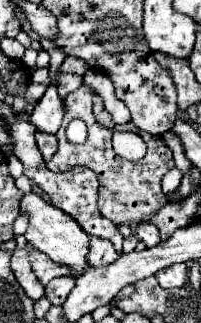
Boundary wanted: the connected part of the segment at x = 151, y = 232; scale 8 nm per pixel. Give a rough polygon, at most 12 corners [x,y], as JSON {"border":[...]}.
{"border":[[149,222],[137,226],[137,238],[147,246],[157,246],[159,230]]}

